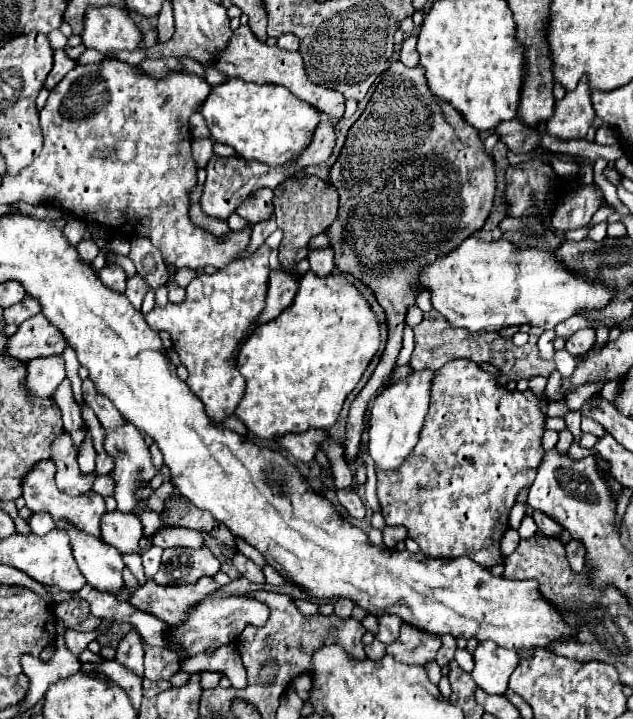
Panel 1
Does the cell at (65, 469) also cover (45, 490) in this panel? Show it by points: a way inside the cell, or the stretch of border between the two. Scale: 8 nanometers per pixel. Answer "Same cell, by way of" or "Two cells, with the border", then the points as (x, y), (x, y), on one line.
Two cells, with the border (51, 459), (56, 467), (55, 485), (57, 485), (58, 490), (70, 496), (81, 496), (92, 491)

